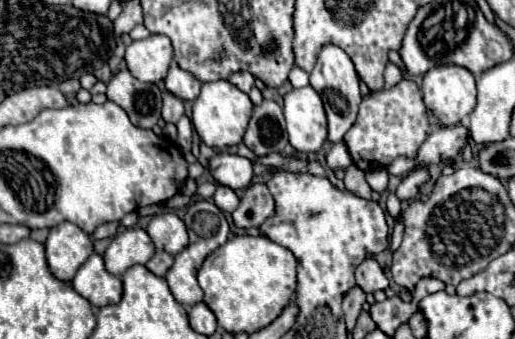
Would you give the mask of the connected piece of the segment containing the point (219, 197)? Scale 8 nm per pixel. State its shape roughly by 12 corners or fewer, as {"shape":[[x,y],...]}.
{"shape":[[217,187],[213,201],[221,211],[233,213],[239,197],[229,187]]}

